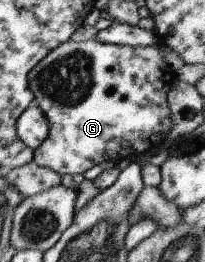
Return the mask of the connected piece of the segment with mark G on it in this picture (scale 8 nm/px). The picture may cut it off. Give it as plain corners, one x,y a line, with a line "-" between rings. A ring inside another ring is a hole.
93,39
60,44
28,72
27,88
49,125
46,138
33,151
34,164
52,170
59,176
82,175
103,161
115,164
125,159
131,161
137,159
139,154
151,153
163,146
171,128
167,93
173,83
173,80
166,84
162,82
162,75
166,71
170,70
164,62
164,51
159,43
134,47
100,43

